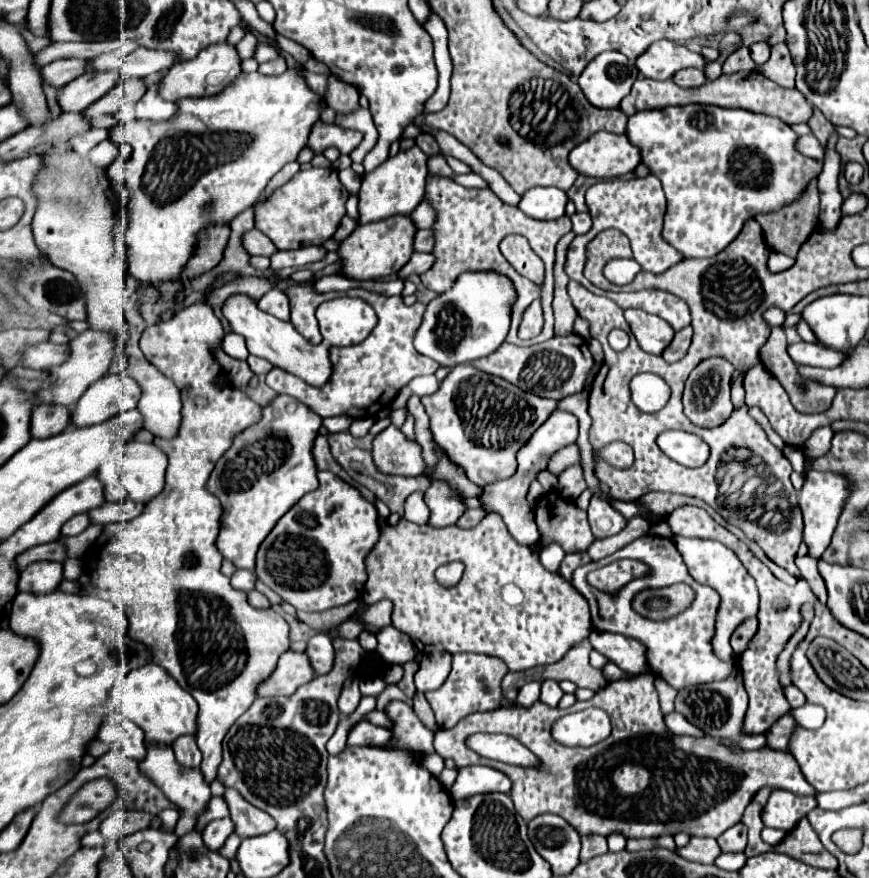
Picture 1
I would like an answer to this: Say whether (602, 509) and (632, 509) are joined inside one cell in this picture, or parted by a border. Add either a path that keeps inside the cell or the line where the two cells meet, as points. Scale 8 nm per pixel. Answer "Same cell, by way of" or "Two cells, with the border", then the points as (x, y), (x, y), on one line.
Two cells, with the border (609, 499), (609, 501), (612, 503), (612, 506), (614, 506), (614, 508), (618, 510), (620, 514), (623, 514), (628, 519)

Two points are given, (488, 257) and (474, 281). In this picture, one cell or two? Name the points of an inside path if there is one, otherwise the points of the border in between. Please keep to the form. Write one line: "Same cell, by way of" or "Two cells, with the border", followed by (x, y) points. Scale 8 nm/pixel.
Two cells, with the border (438, 295), (452, 289), (457, 277), (466, 272), (495, 272), (509, 278), (516, 291), (516, 301), (511, 307), (511, 324), (506, 341)

